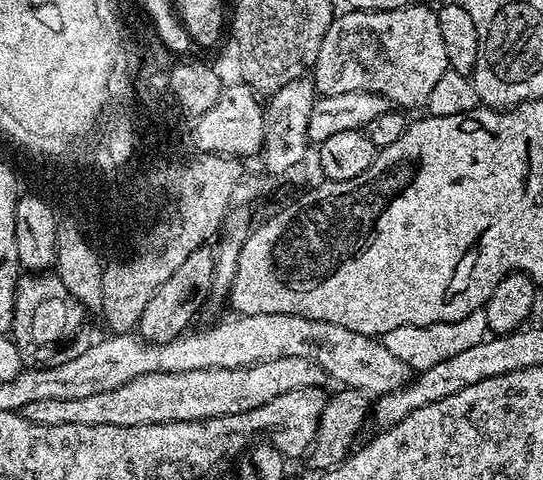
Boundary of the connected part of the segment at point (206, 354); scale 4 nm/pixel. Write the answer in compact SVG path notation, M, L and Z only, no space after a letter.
M243 314L240 316L233 316L230 322L225 323L223 326L213 328L211 330L205 330L202 334L191 334L192 332L186 333L184 336L180 336L171 340L169 343L158 343L158 342L146 342L145 339L138 336L136 333L130 332L128 334L115 334L110 333L109 338L105 338L100 342L100 340L94 341L92 346L87 348L87 352L83 352L81 356L75 356L75 360L67 360L65 364L65 382L81 382L79 380L79 370L83 366L83 374L85 374L85 366L87 366L87 390L91 391L93 394L95 392L107 392L111 388L119 388L123 384L127 384L131 380L135 380L141 376L147 376L148 374L182 374L188 370L214 370L215 368L243 368L244 366L253 366L257 362L266 362L267 360L275 360L276 358L286 358L287 356L299 356L300 358L311 358L313 361L318 362L320 366L324 367L328 377L333 378L337 382L343 382L339 384L344 384L346 387L357 390L364 390L373 396L380 396L382 394L391 393L392 390L397 390L406 385L411 378L411 367L409 363L404 362L399 358L399 356L393 354L390 350L385 347L384 341L378 340L374 335L371 334L360 334L355 332L351 328L343 328L339 324L331 324L330 322L324 322L323 320L315 320L314 318L304 318L298 314Z

